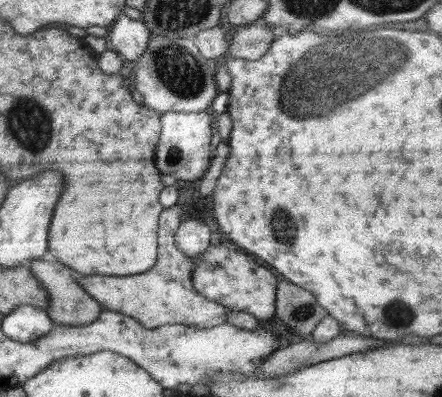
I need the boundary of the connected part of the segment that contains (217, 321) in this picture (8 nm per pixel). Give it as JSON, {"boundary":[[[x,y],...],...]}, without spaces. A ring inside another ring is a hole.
{"boundary":[[[182,206],[164,209],[160,215],[156,263],[144,273],[129,276],[91,275],[78,279],[78,283],[107,310],[133,317],[148,329],[162,325],[186,325],[196,329],[212,329],[227,323],[229,308],[200,295],[193,286],[191,271],[195,256],[186,255],[176,247],[174,233],[180,225]]]}

